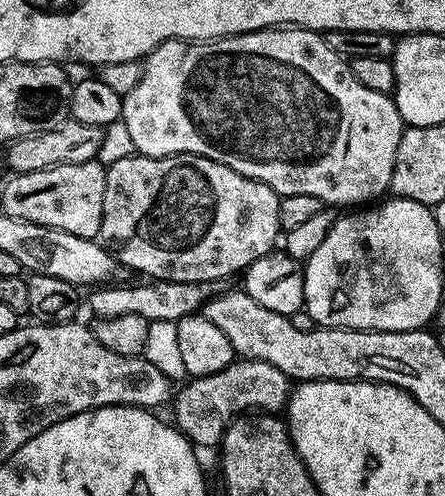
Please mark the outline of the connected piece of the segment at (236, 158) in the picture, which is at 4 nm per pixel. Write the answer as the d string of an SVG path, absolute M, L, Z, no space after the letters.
M270 28L208 40L172 38L171 41L155 47L144 59L143 65L145 71L139 84L135 84L131 92L123 95L121 103L121 121L127 124L127 133L131 135L131 141L135 143L138 155L146 158L166 158L172 154L207 156L211 160L219 160L219 164L227 164L227 168L243 176L267 184L281 198L315 196L329 208L338 208L337 206L357 208L362 204L369 204L380 199L382 197L380 194L389 190L391 172L395 168L395 152L399 148L403 129L397 105L390 95L371 92L371 88L364 86L354 76L350 63L340 54L331 52L331 48L318 31L300 28Z

